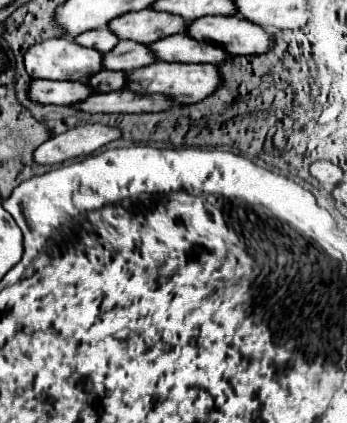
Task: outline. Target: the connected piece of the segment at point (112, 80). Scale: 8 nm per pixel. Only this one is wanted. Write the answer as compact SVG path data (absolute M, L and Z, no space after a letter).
M100 71L98 75L90 77L88 85L98 91L98 93L110 93L110 91L120 91L120 89L126 89L126 83L128 83L128 73L124 71Z

